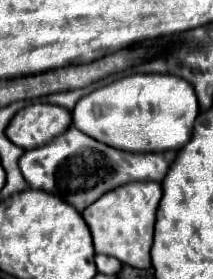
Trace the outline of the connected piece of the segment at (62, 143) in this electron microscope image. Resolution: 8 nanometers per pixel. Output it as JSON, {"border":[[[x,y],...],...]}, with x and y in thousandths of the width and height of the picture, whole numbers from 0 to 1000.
{"border":[[[319,455],[310,477],[235,505],[188,534],[113,541],[94,563],[94,613],[122,642],[136,674],[188,677],[282,706],[291,720],[329,728],[347,749],[394,756],[488,692],[592,663],[610,649],[761,649],[779,613],[798,606],[826,541],[770,548],[592,548],[535,527],[507,527],[404,477],[366,470],[357,455]]]}

